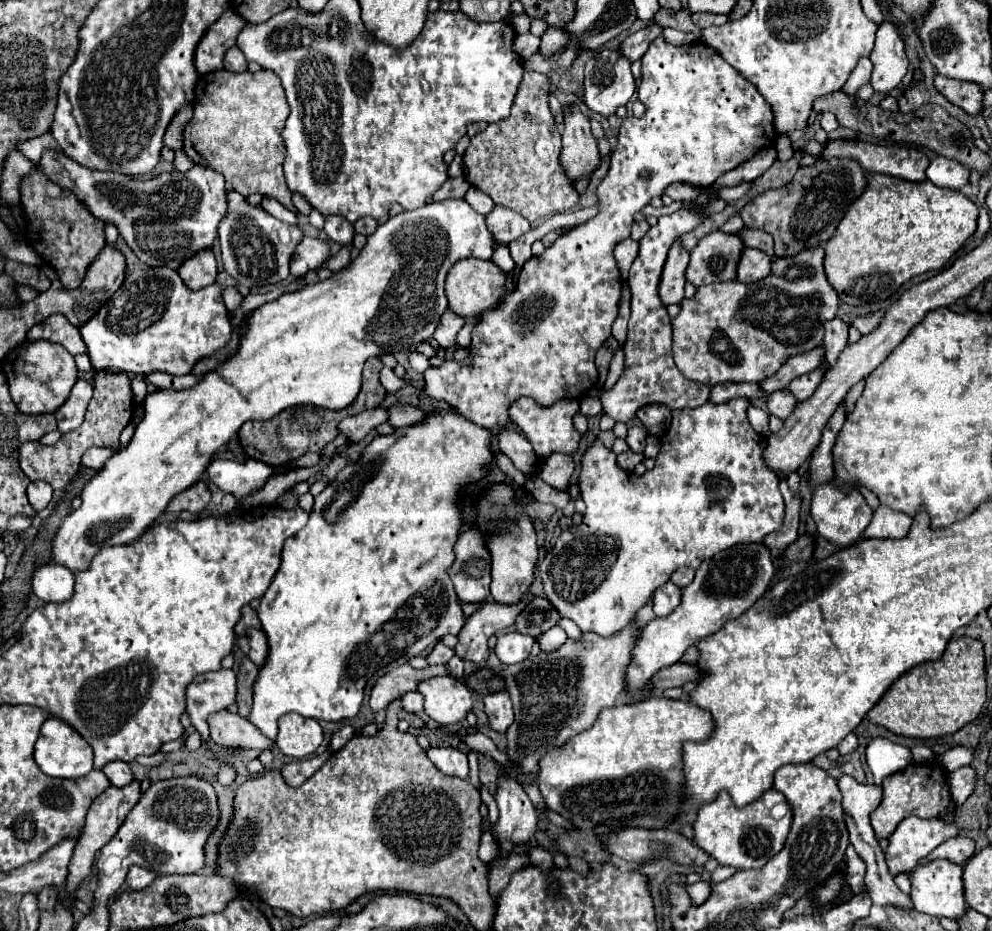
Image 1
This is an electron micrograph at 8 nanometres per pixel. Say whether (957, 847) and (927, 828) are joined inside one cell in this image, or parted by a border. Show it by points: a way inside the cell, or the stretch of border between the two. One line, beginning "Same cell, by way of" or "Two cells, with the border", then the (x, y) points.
Two cells, with the border (920, 864), (920, 860), (928, 857), (938, 846), (941, 846), (941, 843), (962, 832)

